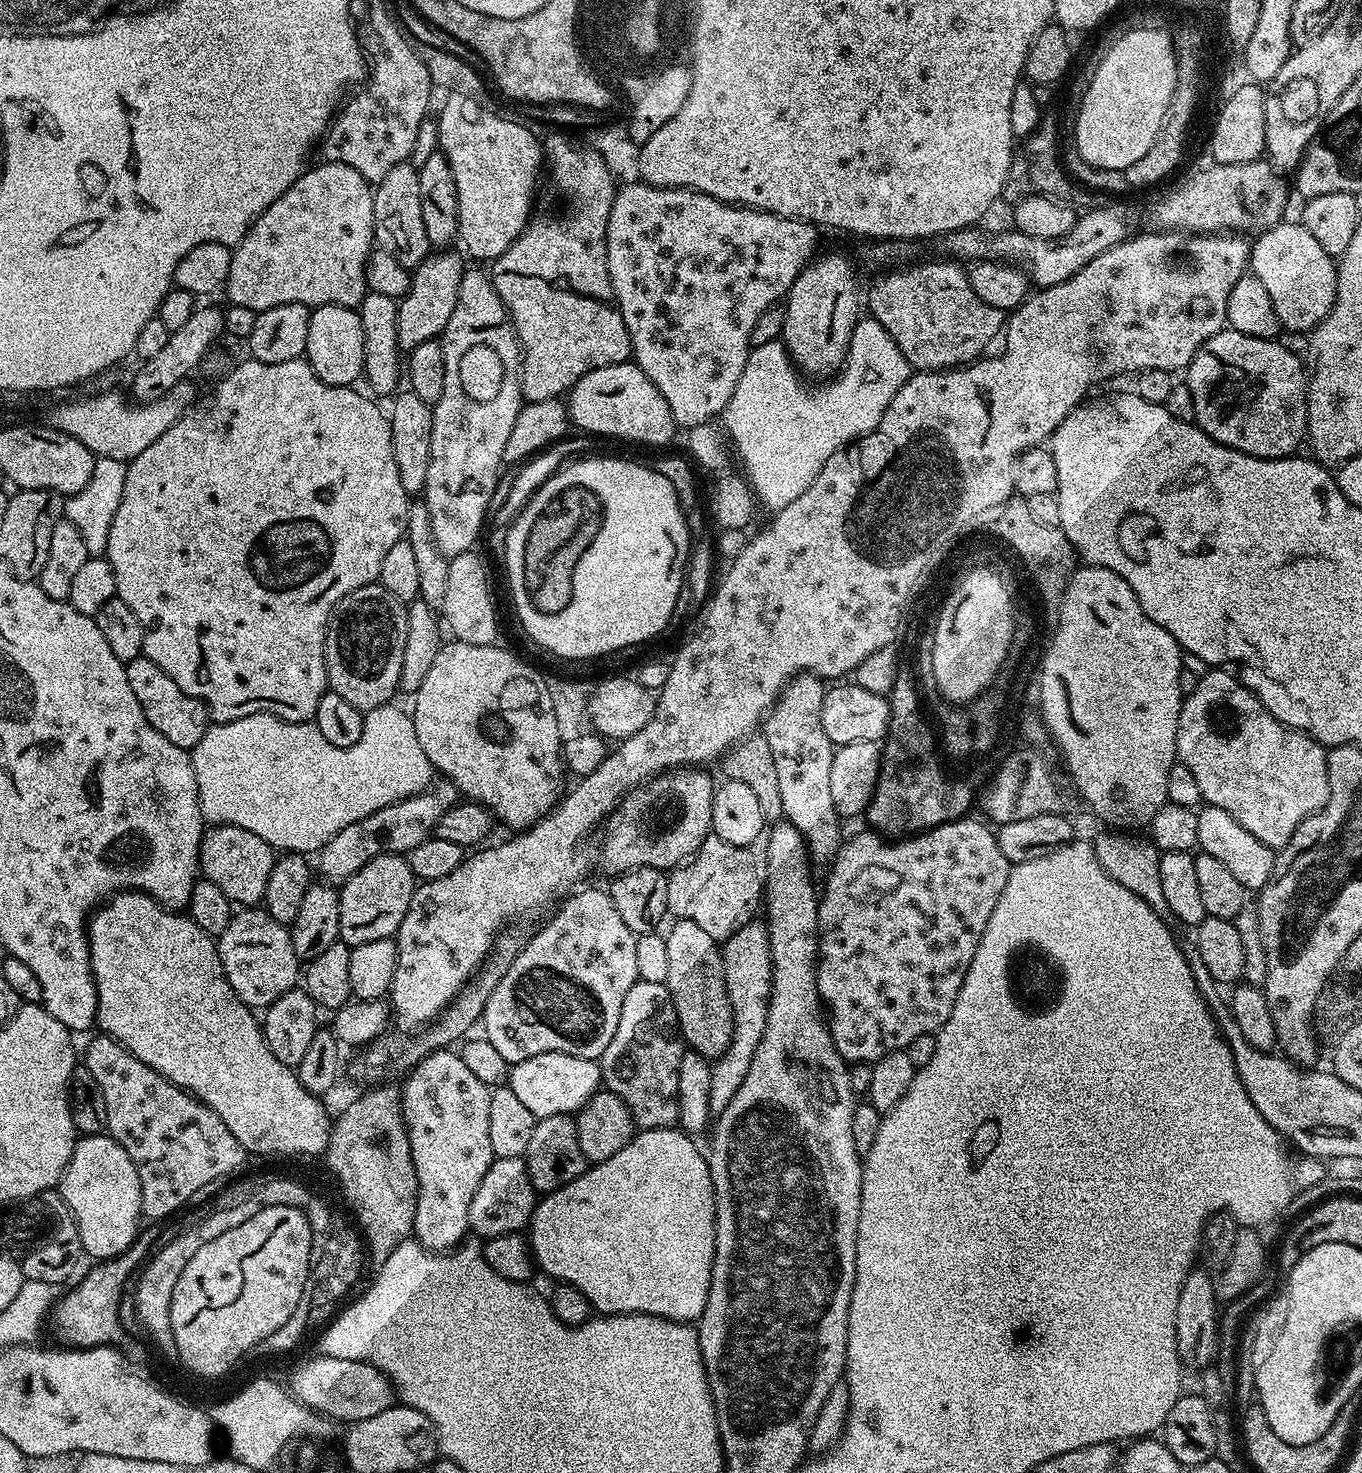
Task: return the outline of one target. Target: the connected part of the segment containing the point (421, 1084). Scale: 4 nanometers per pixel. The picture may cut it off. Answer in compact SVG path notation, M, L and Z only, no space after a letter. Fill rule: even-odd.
M437 1050L424 1056L411 1071L408 1081L402 1084L400 1109L410 1138L414 1174L420 1187L412 1236L429 1252L443 1254L455 1249L469 1235L470 1202L474 1202L474 1194L494 1159L490 1150L490 1088L452 1050Z

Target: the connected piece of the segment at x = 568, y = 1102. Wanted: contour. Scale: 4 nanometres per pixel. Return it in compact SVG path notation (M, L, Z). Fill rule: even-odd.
M547 1052L534 1054L534 1058L526 1058L522 1062L511 1065L506 1084L529 1108L530 1114L538 1118L554 1114L572 1116L579 1113L584 1103L594 1093L601 1091L602 1077L597 1061L578 1058L574 1054Z

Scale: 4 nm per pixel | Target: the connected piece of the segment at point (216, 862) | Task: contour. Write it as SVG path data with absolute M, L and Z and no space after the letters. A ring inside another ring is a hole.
M214 824L205 831L200 840L198 868L203 879L214 882L222 894L236 906L256 906L266 894L266 882L270 882L270 870L274 859L274 849L262 842L258 834L242 830L233 824Z

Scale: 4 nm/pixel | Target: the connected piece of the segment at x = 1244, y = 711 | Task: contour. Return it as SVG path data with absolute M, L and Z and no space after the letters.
M1220 666L1213 672L1208 672L1200 676L1200 681L1194 689L1193 693L1185 695L1180 705L1180 717L1178 718L1178 742L1176 743L1176 755L1179 763L1186 766L1186 770L1194 773L1194 779L1197 780L1199 788L1202 790L1202 801L1205 805L1217 808L1218 810L1226 810L1226 814L1230 814L1234 818L1234 822L1238 822L1245 828L1250 830L1250 834L1254 834L1254 838L1258 838L1258 842L1266 842L1266 846L1270 846L1274 850L1279 850L1286 846L1286 842L1290 842L1290 838L1294 834L1294 830L1298 830L1298 826L1306 819L1307 816L1313 816L1320 807L1328 800L1328 771L1326 770L1326 758L1328 753L1325 745L1313 740L1305 732L1299 732L1297 728L1287 728L1282 722L1278 722L1278 718L1274 718L1262 706L1259 698L1252 693L1243 682L1235 675L1232 676L1228 672L1223 672Z

